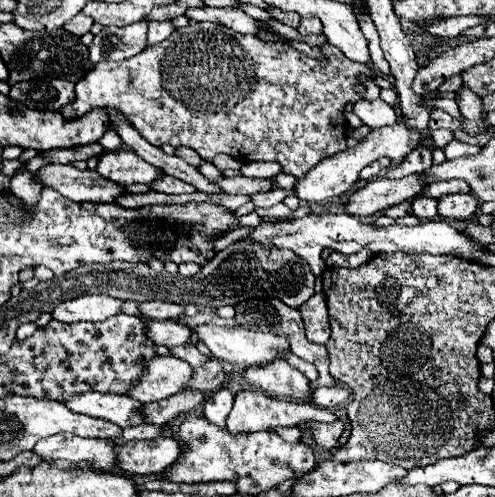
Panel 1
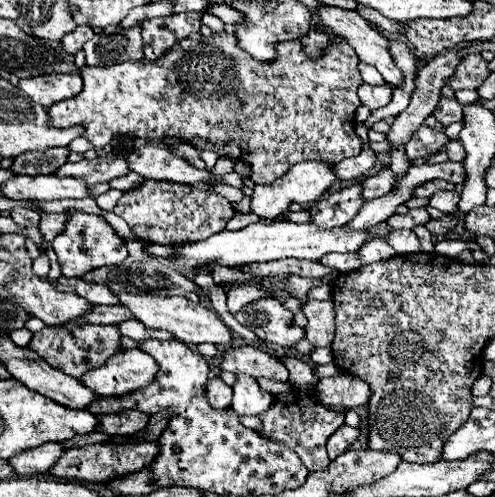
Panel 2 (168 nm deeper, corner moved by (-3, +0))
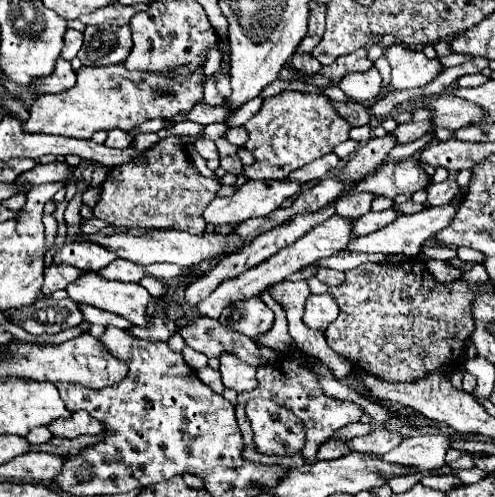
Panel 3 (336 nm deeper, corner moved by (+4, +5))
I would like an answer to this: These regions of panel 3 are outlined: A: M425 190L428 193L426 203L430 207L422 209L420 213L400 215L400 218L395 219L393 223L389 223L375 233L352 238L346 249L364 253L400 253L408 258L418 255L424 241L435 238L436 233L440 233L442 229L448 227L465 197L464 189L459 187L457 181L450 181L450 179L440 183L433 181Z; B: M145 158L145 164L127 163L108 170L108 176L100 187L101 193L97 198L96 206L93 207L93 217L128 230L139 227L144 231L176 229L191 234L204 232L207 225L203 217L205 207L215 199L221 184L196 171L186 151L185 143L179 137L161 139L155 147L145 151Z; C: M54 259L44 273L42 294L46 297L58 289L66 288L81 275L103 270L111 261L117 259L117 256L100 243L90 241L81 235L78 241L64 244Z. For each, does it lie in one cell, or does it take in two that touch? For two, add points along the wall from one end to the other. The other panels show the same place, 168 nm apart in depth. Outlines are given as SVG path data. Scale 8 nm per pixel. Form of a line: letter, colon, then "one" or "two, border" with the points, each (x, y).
A: two, border (460, 187), (449, 201), (430, 206)
B: one
C: two, border (54, 262), (67, 262), (88, 271)

